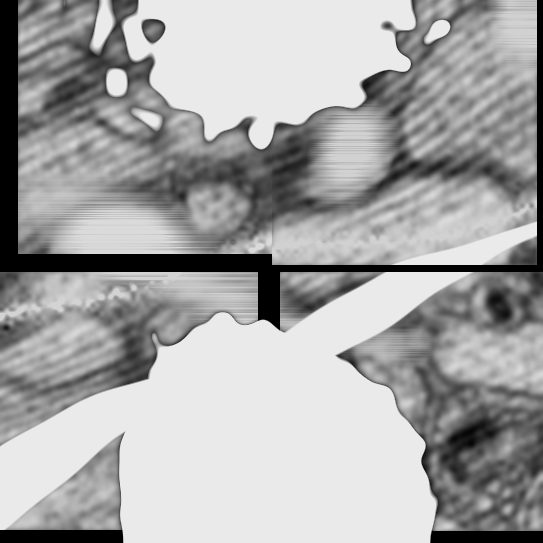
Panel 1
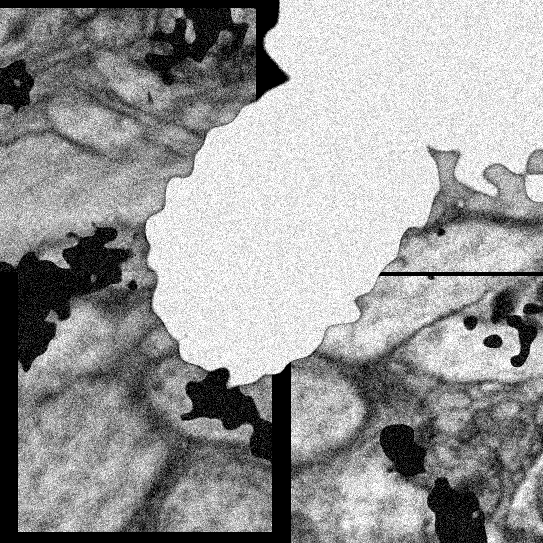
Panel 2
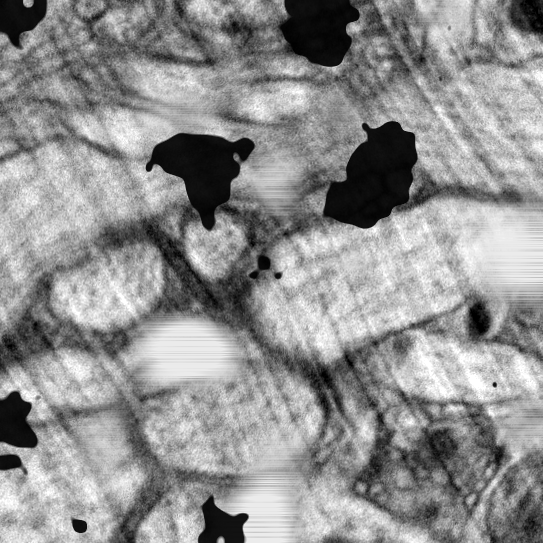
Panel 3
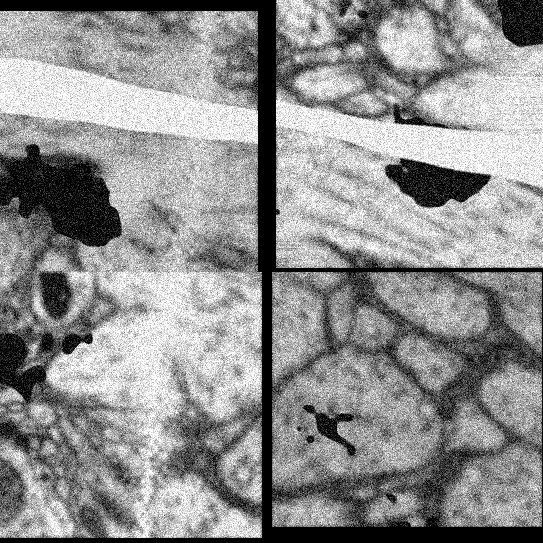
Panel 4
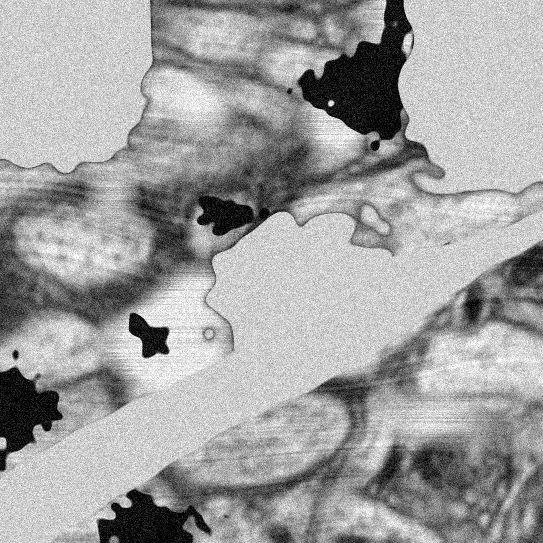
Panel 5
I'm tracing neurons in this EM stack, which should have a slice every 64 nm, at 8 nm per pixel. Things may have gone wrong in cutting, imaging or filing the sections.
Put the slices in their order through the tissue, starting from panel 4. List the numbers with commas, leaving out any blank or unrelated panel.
4, 2, 3, 5, 1

